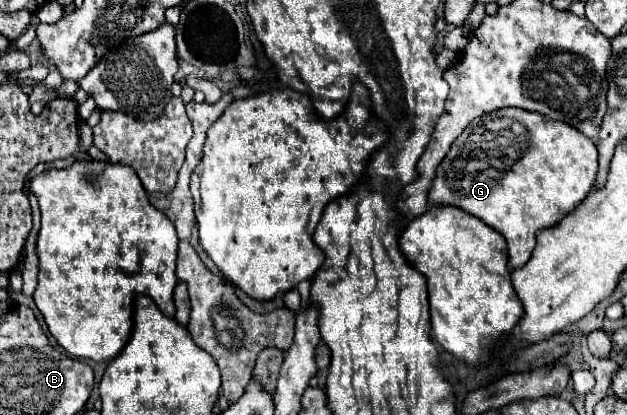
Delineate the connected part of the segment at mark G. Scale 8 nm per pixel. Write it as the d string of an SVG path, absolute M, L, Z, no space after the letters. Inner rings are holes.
M502 108L476 118L452 144L448 156L440 162L434 186L430 190L430 202L452 204L498 230L508 242L510 266L524 266L534 250L536 232L550 228L570 214L594 188L598 174L598 150L590 138L568 126L566 122L546 120L542 114Z

